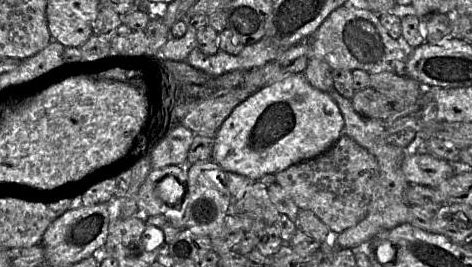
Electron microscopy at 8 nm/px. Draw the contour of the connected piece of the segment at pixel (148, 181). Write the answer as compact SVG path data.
M183 162L177 165L168 165L160 169L152 170L141 185L137 194L138 208L143 209L149 216L165 213L172 209L175 203L183 204L186 195L186 182L191 164Z

